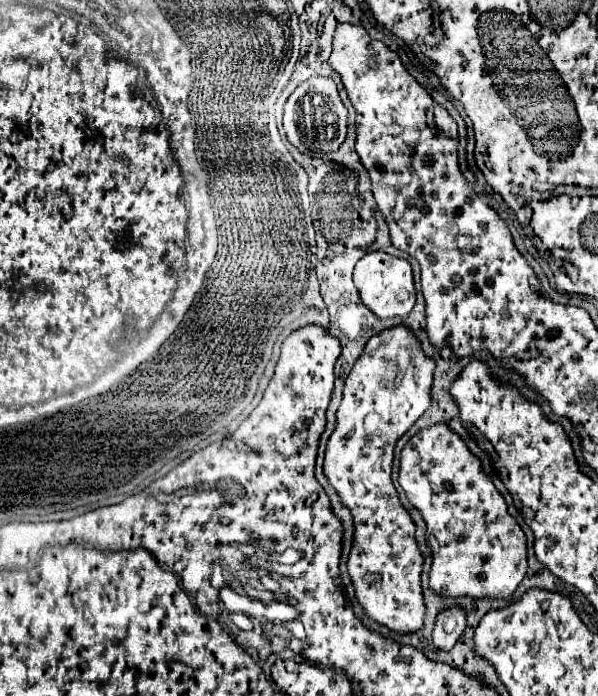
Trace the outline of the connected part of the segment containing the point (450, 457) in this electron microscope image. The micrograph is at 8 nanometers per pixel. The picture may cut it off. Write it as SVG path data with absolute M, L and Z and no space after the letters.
M446 423L420 429L402 449L398 483L428 527L428 545L432 547L430 589L440 597L510 599L528 571L526 535L516 519L508 513L500 491L482 471L480 459L470 453L460 435L456 435Z

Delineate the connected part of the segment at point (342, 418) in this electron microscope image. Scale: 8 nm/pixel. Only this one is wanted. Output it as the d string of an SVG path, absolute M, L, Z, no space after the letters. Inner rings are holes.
M398 325L394 329L382 331L380 335L374 335L346 379L344 397L336 413L336 429L330 435L330 441L326 447L326 459L324 459L324 475L328 483L336 489L340 503L350 509L354 519L354 539L352 539L352 549L350 549L346 567L356 591L356 599L362 605L368 619L400 635L416 633L424 627L426 607L424 607L424 597L420 587L420 571L422 571L424 559L416 545L416 537L414 537L416 527L410 515L406 513L406 509L400 505L398 493L390 479L392 451L396 441L406 433L406 429L410 429L412 423L428 409L432 373L434 373L434 361L424 357L418 341L406 327ZM402 347L408 347L410 351L410 363L408 363L408 369L404 371L396 363L398 351Z

